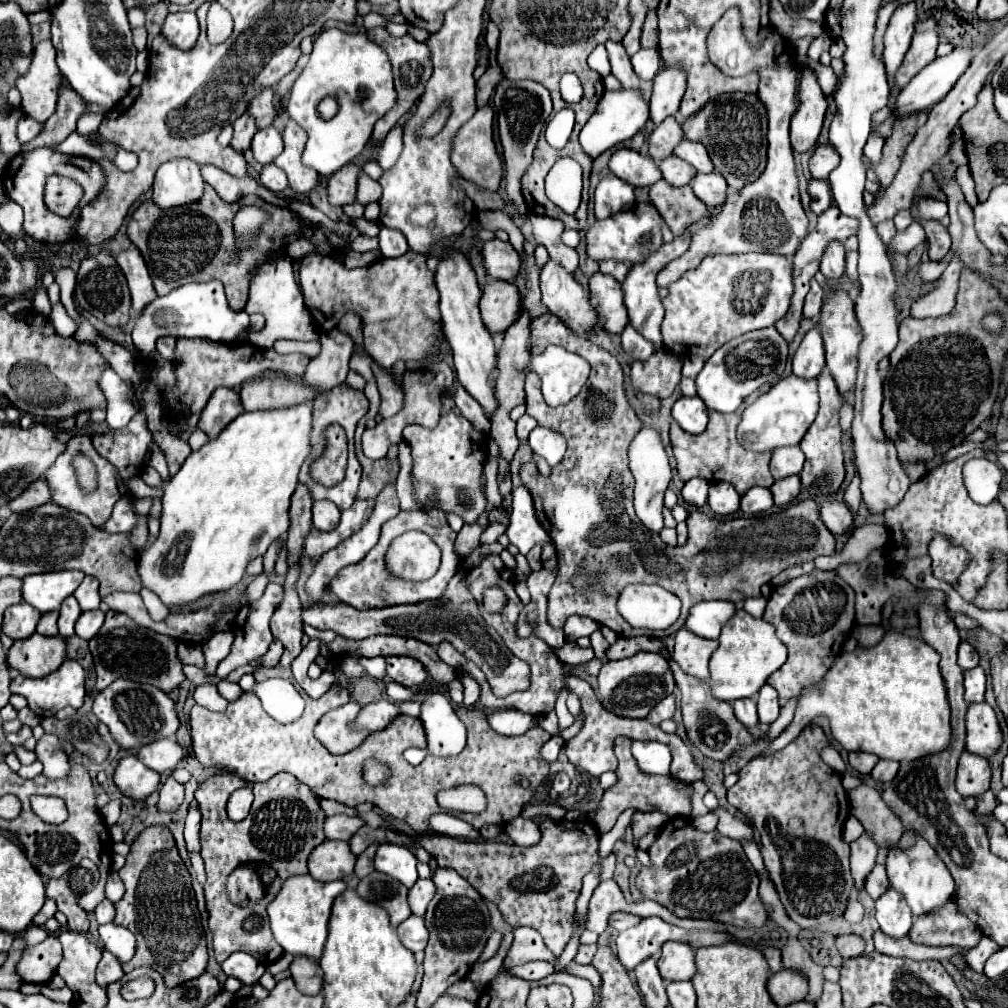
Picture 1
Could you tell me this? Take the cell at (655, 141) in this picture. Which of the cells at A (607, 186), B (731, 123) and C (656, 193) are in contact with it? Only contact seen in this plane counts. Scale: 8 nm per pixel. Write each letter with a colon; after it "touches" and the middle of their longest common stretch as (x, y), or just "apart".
A: apart
B: touches (682, 128)
C: apart

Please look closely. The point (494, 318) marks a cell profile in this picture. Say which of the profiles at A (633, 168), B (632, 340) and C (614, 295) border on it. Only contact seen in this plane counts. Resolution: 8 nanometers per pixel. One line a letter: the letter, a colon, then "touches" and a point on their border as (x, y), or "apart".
A: apart
B: apart
C: apart

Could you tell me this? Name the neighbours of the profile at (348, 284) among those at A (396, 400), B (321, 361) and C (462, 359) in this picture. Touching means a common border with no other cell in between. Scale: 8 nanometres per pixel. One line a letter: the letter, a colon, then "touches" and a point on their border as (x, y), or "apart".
A: touches (379, 365)
B: touches (328, 330)
C: touches (439, 311)

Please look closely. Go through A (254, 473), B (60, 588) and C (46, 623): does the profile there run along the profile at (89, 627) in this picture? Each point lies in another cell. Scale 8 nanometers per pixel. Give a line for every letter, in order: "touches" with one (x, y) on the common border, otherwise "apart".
A: apart
B: apart
C: apart

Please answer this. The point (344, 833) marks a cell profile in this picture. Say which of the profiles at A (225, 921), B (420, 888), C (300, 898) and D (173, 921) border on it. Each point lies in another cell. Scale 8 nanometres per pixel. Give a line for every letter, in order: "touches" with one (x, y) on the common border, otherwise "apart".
A: touches (323, 828)
B: apart
C: apart
D: apart

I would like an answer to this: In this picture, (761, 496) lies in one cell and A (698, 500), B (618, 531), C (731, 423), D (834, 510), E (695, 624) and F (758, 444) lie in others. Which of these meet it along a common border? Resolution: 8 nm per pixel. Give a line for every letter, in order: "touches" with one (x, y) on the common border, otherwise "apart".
A: apart
B: touches (749, 514)
C: touches (755, 486)
D: apart
E: apart
F: apart

